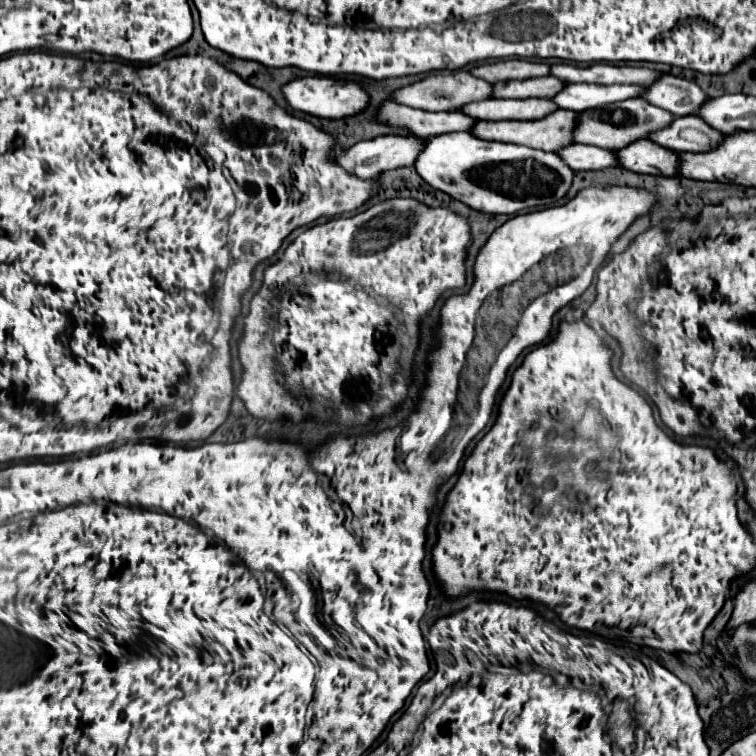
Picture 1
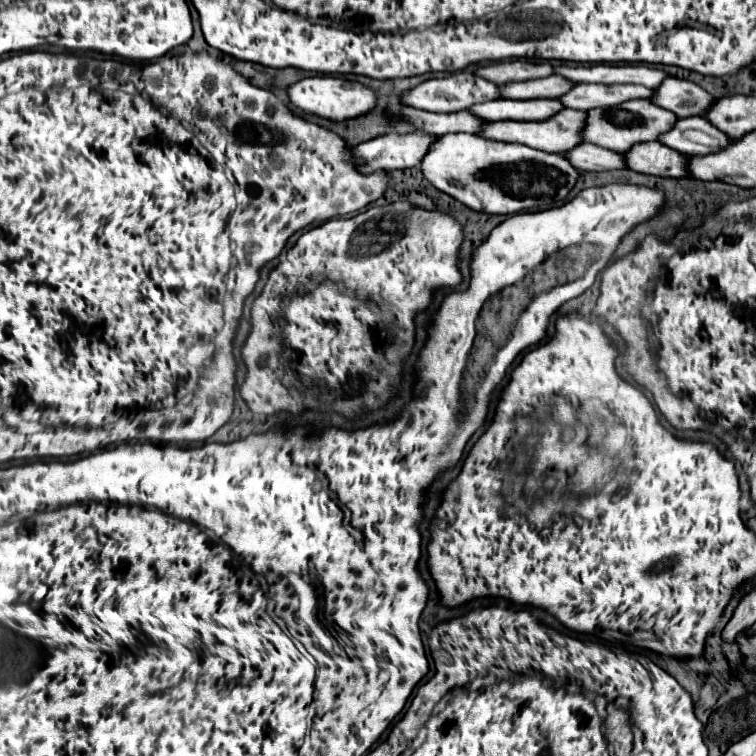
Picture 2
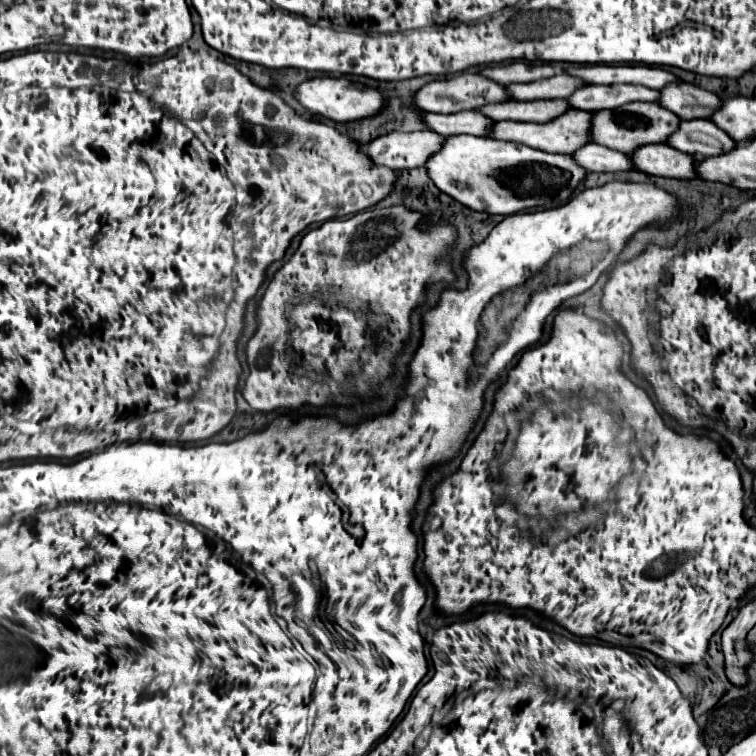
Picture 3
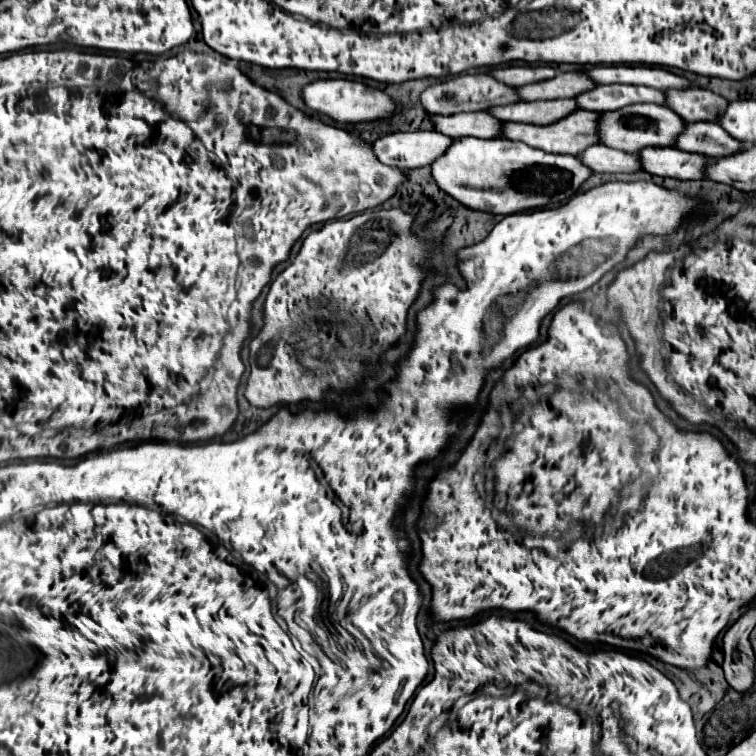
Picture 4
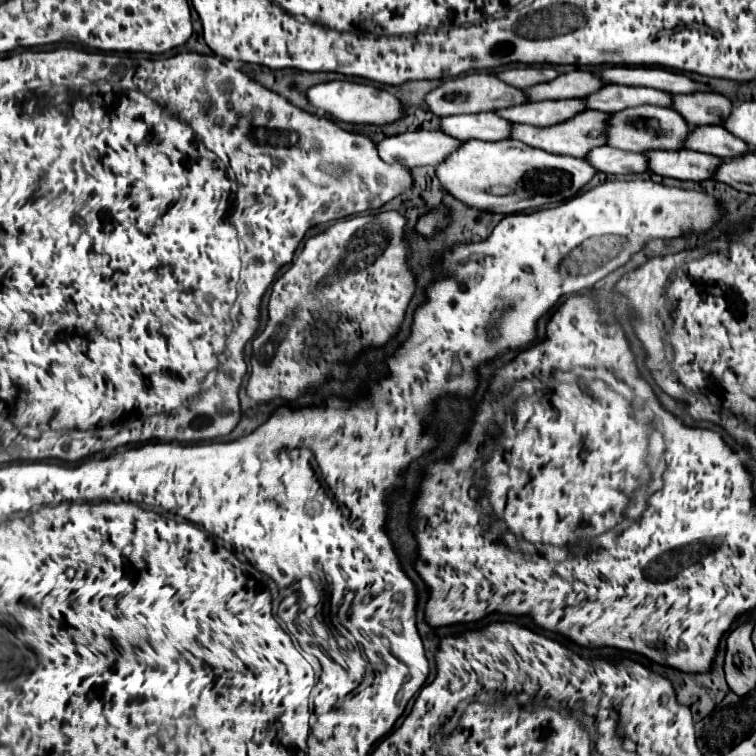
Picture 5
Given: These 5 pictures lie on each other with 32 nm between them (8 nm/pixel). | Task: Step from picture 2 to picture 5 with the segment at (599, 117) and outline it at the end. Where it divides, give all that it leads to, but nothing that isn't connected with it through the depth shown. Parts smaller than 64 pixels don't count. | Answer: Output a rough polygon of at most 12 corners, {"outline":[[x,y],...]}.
{"outline":[[640,106],[612,114],[608,146],[682,150],[688,122]]}

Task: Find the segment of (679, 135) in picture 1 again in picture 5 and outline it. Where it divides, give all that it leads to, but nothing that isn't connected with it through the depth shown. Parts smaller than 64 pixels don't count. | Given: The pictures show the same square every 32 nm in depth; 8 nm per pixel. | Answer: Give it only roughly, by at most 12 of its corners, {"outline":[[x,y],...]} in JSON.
{"outline":[[694,126],[686,148],[734,160],[750,146],[724,126]]}

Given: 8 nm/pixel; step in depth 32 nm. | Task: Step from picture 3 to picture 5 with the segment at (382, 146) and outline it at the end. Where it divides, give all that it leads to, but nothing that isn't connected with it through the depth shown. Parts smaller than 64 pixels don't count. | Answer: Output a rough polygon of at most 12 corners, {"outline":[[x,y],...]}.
{"outline":[[416,130],[378,144],[384,162],[438,166],[462,146],[440,130]]}

